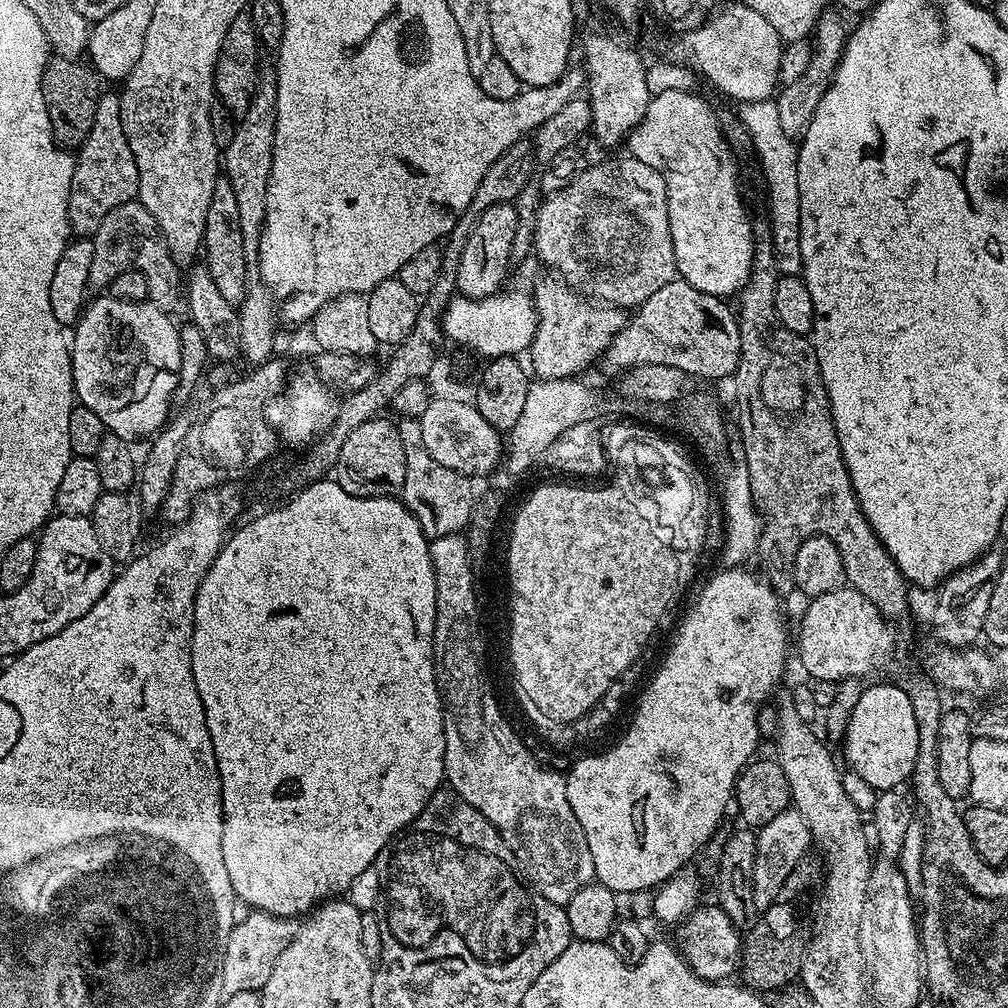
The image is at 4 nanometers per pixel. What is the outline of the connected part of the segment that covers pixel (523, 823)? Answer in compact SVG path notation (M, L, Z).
M460 534L437 536L429 543L428 553L434 566L436 625L432 635L432 661L436 667L436 684L444 701L444 774L447 787L470 802L474 810L478 810L495 826L508 849L516 855L517 865L530 881L531 887L543 894L550 903L567 906L578 890L596 880L596 871L594 857L590 854L590 842L586 842L586 834L582 834L582 822L574 818L574 810L570 810L570 798L566 798L566 779L559 771L533 757L521 740L521 733L512 729L512 721L497 700L494 687L485 684L481 673L483 631L478 626L481 603L475 598L467 539Z

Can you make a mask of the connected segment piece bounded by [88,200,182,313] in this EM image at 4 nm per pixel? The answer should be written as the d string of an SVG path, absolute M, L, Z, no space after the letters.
M136 200L126 202L110 214L90 237L94 246L94 258L90 261L89 285L96 290L107 289L114 278L123 272L140 272L148 283L148 300L155 302L162 311L171 313L172 307L182 300L182 270L176 265L168 249L166 238L154 222L154 214L146 210Z

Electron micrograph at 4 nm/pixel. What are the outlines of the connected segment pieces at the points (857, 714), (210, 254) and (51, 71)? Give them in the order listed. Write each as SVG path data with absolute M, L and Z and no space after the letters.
M869 683L865 687L862 698L858 698L858 706L854 706L854 714L850 714L850 722L844 727L843 744L844 756L853 774L875 790L899 789L900 783L911 777L918 758L918 722L914 722L914 706L910 706L910 698L899 683Z
M227 178L217 179L214 194L210 198L210 210L206 210L206 230L202 245L202 260L210 270L222 298L234 306L239 306L248 297L250 266L242 246L242 226L238 226L238 202L234 198L234 186Z
M49 59L48 67L42 74L42 98L50 114L52 133L61 148L79 149L90 134L96 102L102 95L100 84L102 85L101 77L97 76L96 69L87 63L80 60Z

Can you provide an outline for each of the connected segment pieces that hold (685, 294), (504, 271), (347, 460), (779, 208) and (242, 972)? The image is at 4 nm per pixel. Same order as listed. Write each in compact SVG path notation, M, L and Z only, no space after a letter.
M682 279L671 280L642 302L635 309L636 316L627 321L624 329L615 336L611 346L603 354L602 365L608 372L623 374L639 364L661 364L674 366L693 378L701 376L704 380L720 380L723 376L731 377L740 361L740 322L735 311L727 308L725 301L714 294L706 294L702 290L694 290L690 282Z
M515 203L492 204L480 215L456 267L456 292L464 295L468 302L479 302L487 296L497 295L508 276L508 264L512 260L514 234L520 219Z
M377 418L362 422L355 430L350 430L342 450L334 465L334 479L346 494L355 496L390 496L403 493L406 482L406 454L402 451L402 438L395 423Z
M775 99L745 100L739 105L738 118L743 122L748 132L751 151L756 151L760 159L760 168L764 171L764 184L768 187L768 213L766 219L772 230L772 249L776 259L776 271L782 276L800 276L803 273L802 246L800 245L800 203L798 202L798 144L793 137L782 130L782 121L778 115L778 106Z
M255 910L247 914L249 916L241 915L233 923L226 941L225 957L222 958L222 992L225 997L243 992L259 993L270 979L278 954L282 954L296 936L298 924L295 919Z

